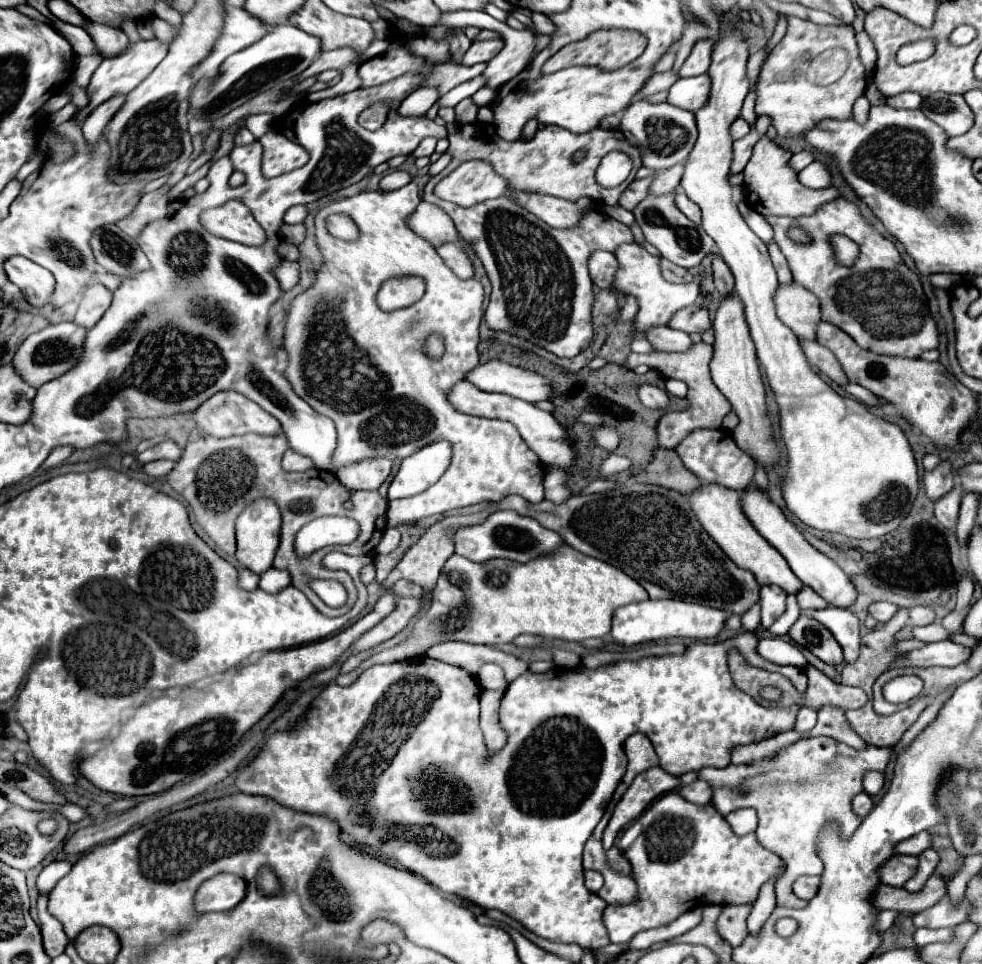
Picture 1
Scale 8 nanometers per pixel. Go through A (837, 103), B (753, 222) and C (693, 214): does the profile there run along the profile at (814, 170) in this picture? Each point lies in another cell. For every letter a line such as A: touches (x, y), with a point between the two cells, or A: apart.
A: apart
B: apart
C: apart

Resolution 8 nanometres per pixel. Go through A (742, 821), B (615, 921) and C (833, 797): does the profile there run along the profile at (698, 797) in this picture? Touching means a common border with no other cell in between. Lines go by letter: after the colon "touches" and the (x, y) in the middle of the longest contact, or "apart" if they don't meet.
A: apart
B: touches (691, 801)
C: touches (710, 785)

